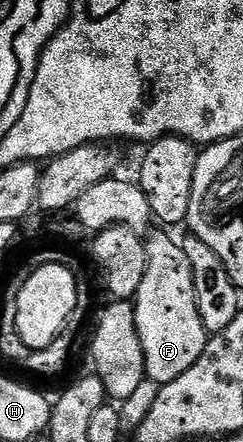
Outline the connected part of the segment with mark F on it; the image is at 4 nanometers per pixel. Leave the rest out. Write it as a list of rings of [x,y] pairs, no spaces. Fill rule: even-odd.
[[[152,232],[146,238],[147,270],[145,279],[141,279],[141,291],[137,291],[133,304],[145,355],[146,380],[156,381],[162,387],[185,375],[185,371],[189,371],[189,367],[201,359],[201,351],[205,351],[209,334],[201,323],[201,311],[197,311],[189,255],[185,255],[178,240],[174,241],[167,234],[170,232],[159,232],[163,233]]]

